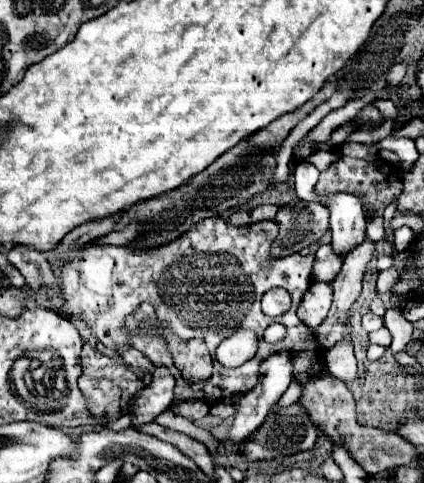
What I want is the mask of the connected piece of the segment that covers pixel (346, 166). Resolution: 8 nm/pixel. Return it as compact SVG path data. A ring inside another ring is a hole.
M373 155L367 159L353 159L353 157L339 157L327 171L319 175L315 193L317 195L333 195L333 193L355 193L363 201L365 217L371 217L373 213L383 213L389 203L393 203L399 193L403 191L401 175L397 173L397 167L389 161L383 161L381 157Z

